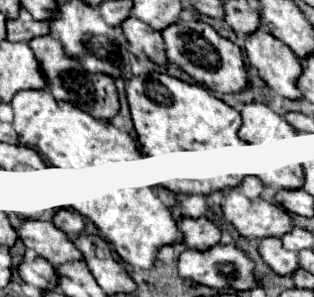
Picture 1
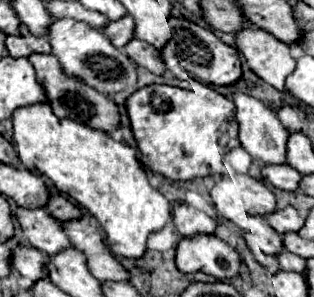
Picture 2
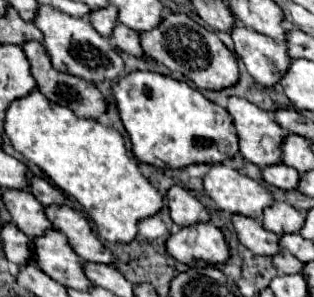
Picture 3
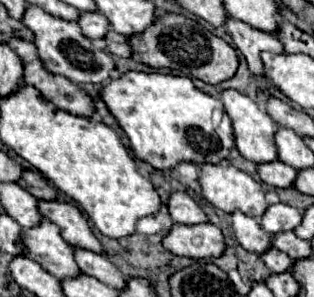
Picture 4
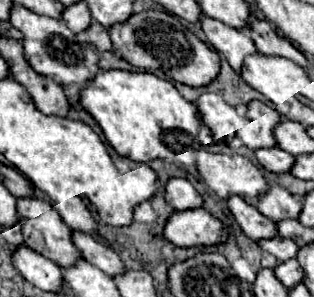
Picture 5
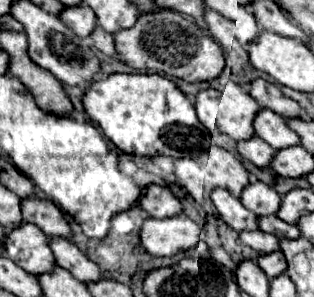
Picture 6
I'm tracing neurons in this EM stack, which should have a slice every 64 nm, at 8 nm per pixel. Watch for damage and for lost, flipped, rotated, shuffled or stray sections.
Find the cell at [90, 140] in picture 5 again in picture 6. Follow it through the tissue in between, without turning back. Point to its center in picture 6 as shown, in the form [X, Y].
[69, 160]

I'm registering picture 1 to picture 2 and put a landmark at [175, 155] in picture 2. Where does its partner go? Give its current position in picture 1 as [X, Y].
[170, 142]

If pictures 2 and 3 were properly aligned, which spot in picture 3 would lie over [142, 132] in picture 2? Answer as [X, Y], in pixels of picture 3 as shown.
[137, 125]

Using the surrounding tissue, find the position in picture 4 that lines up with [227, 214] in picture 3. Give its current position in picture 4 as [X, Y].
[232, 218]

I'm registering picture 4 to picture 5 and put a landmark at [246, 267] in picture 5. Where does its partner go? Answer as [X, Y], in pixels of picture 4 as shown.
[236, 274]

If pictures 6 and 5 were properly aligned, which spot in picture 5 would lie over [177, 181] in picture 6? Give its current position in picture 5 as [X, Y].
[188, 169]

